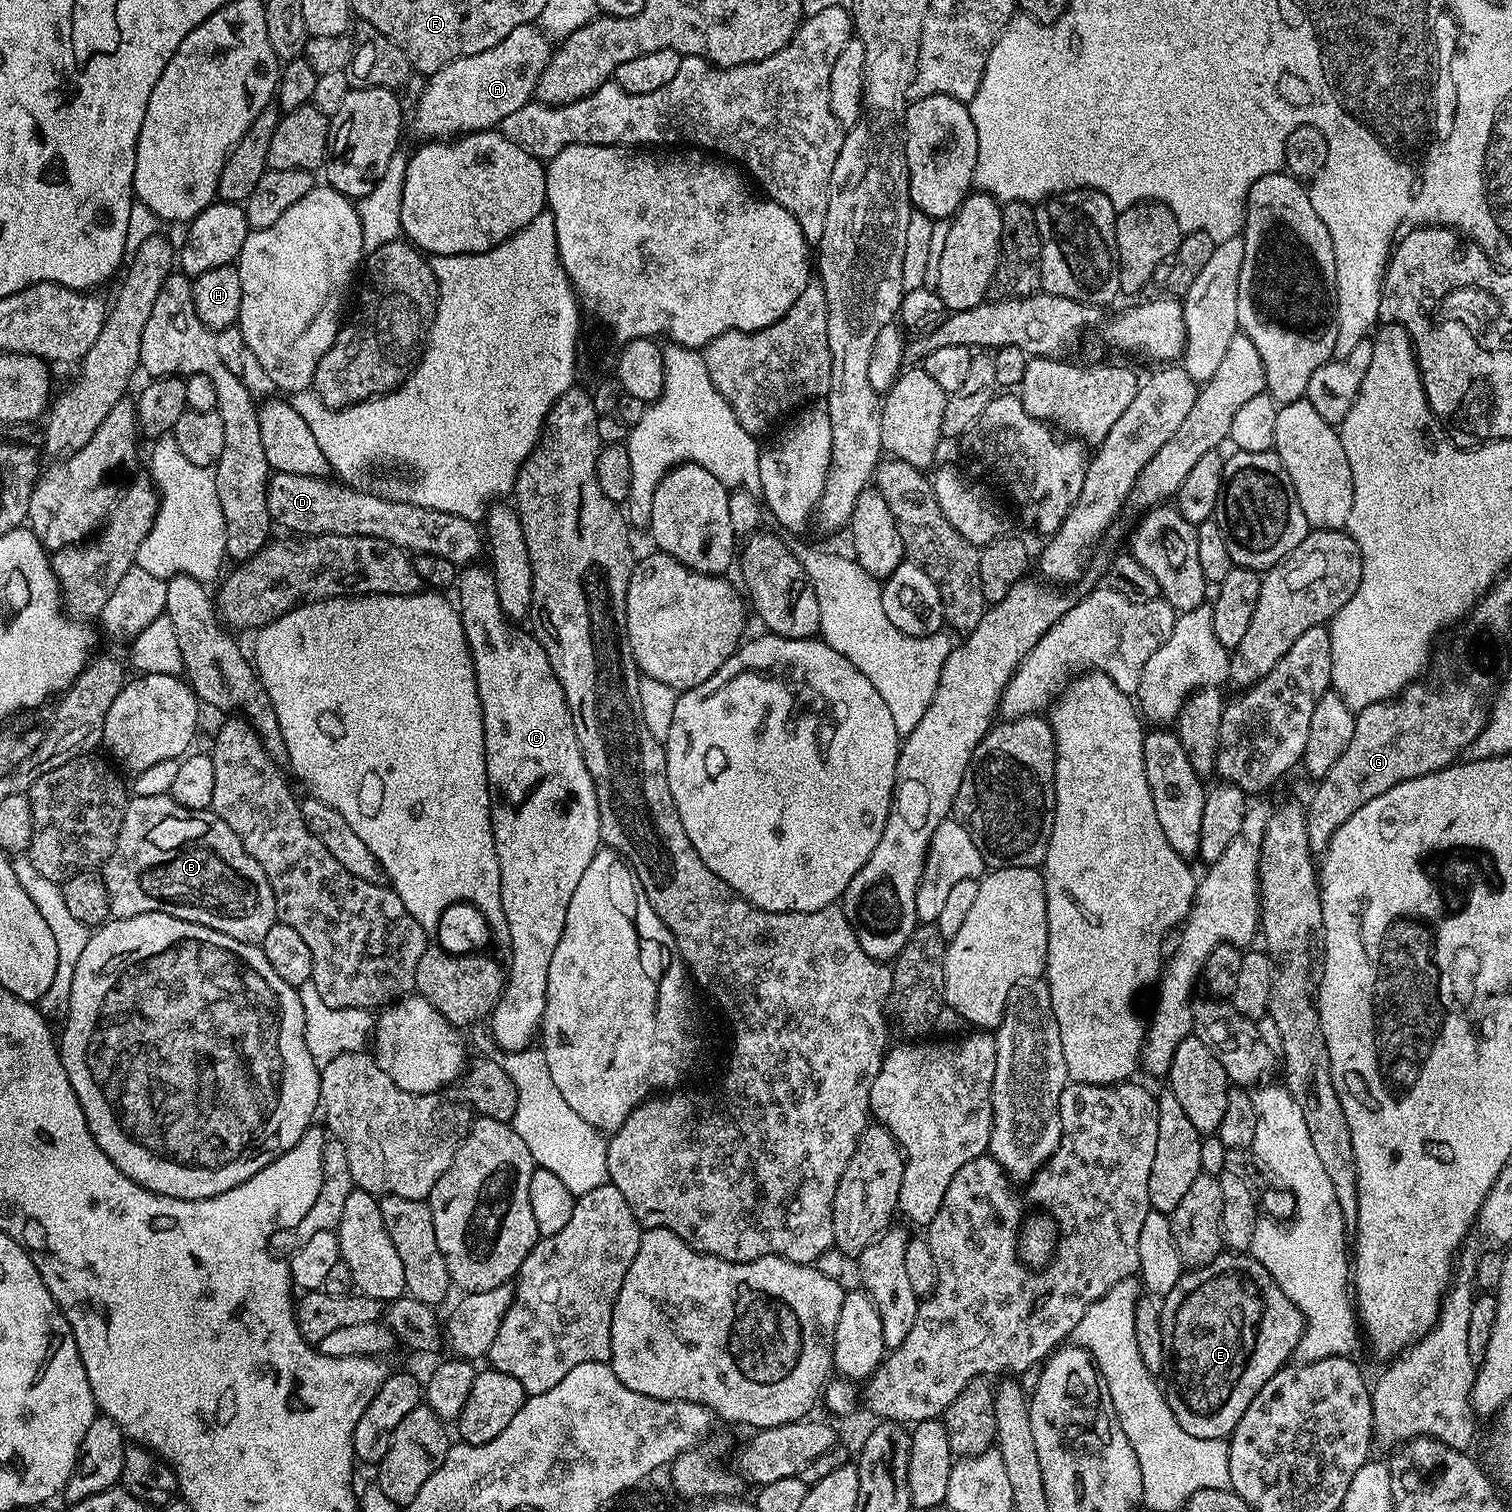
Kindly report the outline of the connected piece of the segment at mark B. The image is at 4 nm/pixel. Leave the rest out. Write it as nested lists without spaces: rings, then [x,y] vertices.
[[[168,794],[133,795],[129,799],[122,818],[122,830],[118,830],[114,850],[102,865],[102,875],[110,898],[110,916],[114,920],[161,912],[213,928],[243,944],[257,946],[263,945],[266,930],[277,923],[270,882],[262,866],[258,866],[253,856],[246,854],[246,846],[242,846],[238,834],[234,834],[234,830],[230,830],[215,812],[190,810],[174,802]]]

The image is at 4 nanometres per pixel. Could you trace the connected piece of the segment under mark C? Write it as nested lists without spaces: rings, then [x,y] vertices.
[[[483,563],[469,564],[459,573],[458,587],[460,586],[460,600],[458,607],[462,618],[462,630],[466,634],[468,649],[472,655],[472,665],[476,671],[476,685],[478,698],[482,706],[484,719],[484,753],[486,754],[486,774],[488,775],[488,791],[492,793],[492,833],[498,854],[500,867],[500,893],[502,894],[502,910],[506,914],[506,926],[510,930],[510,951],[512,951],[512,965],[506,968],[506,983],[500,994],[500,1000],[490,1013],[490,1031],[495,1047],[505,1052],[517,1052],[523,1048],[533,1047],[540,1031],[540,1022],[544,1018],[546,1006],[546,982],[550,964],[524,964],[524,956],[532,958],[554,958],[554,949],[558,947],[558,938],[562,938],[562,926],[566,926],[566,910],[570,906],[570,898],[574,898],[574,889],[582,874],[586,874],[586,866],[590,866],[590,858],[602,846],[600,838],[600,815],[598,814],[598,798],[594,790],[594,782],[590,778],[590,770],[586,770],[586,762],[582,758],[582,750],[578,746],[578,738],[574,730],[572,715],[566,702],[566,694],[550,666],[550,658],[546,658],[546,650],[527,631],[519,632],[517,625],[509,621],[504,615],[502,606],[498,602],[496,579],[492,577]]]

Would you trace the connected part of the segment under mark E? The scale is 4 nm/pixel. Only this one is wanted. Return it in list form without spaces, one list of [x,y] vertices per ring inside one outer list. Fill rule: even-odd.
[[[1224,1250],[1206,1266],[1193,1268],[1181,1275],[1174,1290],[1170,1290],[1170,1294],[1163,1297],[1160,1304],[1160,1325],[1162,1326],[1166,1377],[1168,1376],[1166,1395],[1174,1418],[1178,1418],[1178,1426],[1182,1430],[1186,1430],[1186,1434],[1194,1434],[1194,1438],[1224,1440],[1232,1435],[1242,1414],[1246,1414],[1246,1406],[1250,1406],[1250,1402],[1256,1397],[1258,1390],[1262,1390],[1262,1386],[1266,1386],[1266,1382],[1270,1382],[1270,1378],[1274,1378],[1274,1374],[1278,1374],[1278,1370],[1293,1359],[1298,1342],[1304,1333],[1304,1315],[1298,1310],[1298,1306],[1294,1306],[1294,1302],[1290,1302],[1290,1298],[1286,1298],[1286,1294],[1282,1294],[1282,1286],[1278,1286],[1278,1282],[1274,1282],[1274,1278],[1270,1278],[1270,1274],[1266,1270],[1266,1266],[1262,1266],[1262,1262],[1258,1262],[1251,1254]]]

